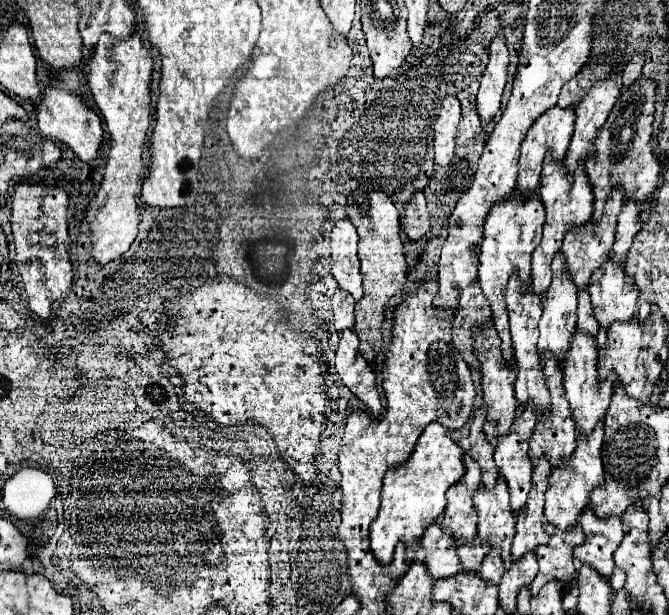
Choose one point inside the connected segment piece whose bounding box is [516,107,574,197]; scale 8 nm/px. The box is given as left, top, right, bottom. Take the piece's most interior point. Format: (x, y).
(552, 132)

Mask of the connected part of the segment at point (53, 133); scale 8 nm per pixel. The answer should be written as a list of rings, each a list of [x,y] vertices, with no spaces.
[[[46,89],[40,105],[38,105],[38,127],[40,131],[50,131],[50,137],[54,141],[62,141],[78,155],[80,161],[92,163],[98,157],[100,143],[102,143],[102,123],[100,117],[88,109],[78,95],[72,95],[62,89]]]

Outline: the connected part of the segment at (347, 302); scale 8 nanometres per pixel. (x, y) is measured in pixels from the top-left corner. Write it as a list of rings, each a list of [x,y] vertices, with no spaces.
[[[344,289],[336,291],[336,297],[332,299],[332,311],[334,311],[334,329],[338,333],[354,327],[354,299],[352,295],[348,295],[348,291]]]

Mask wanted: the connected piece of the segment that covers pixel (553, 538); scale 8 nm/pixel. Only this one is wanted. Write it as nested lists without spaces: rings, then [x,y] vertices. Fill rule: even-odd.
[[[546,523],[546,531],[550,533],[550,541],[548,545],[536,549],[540,571],[530,585],[532,595],[536,595],[550,581],[560,581],[562,585],[572,583],[576,579],[572,551],[584,543],[584,533],[580,527],[576,527],[576,531],[556,531]]]

